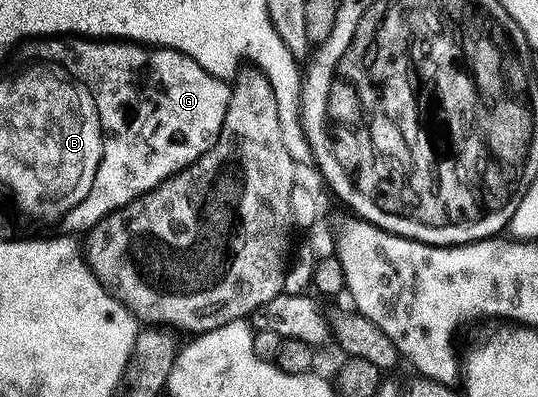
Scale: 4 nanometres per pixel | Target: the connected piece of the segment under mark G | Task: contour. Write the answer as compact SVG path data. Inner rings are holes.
M56 37L46 40L45 64L65 85L87 91L97 115L101 141L101 153L89 191L81 201L59 215L57 227L64 236L79 237L90 233L114 211L125 209L125 205L157 189L166 179L172 179L178 171L196 163L223 132L232 88L180 51L158 45L140 45L134 41Z

